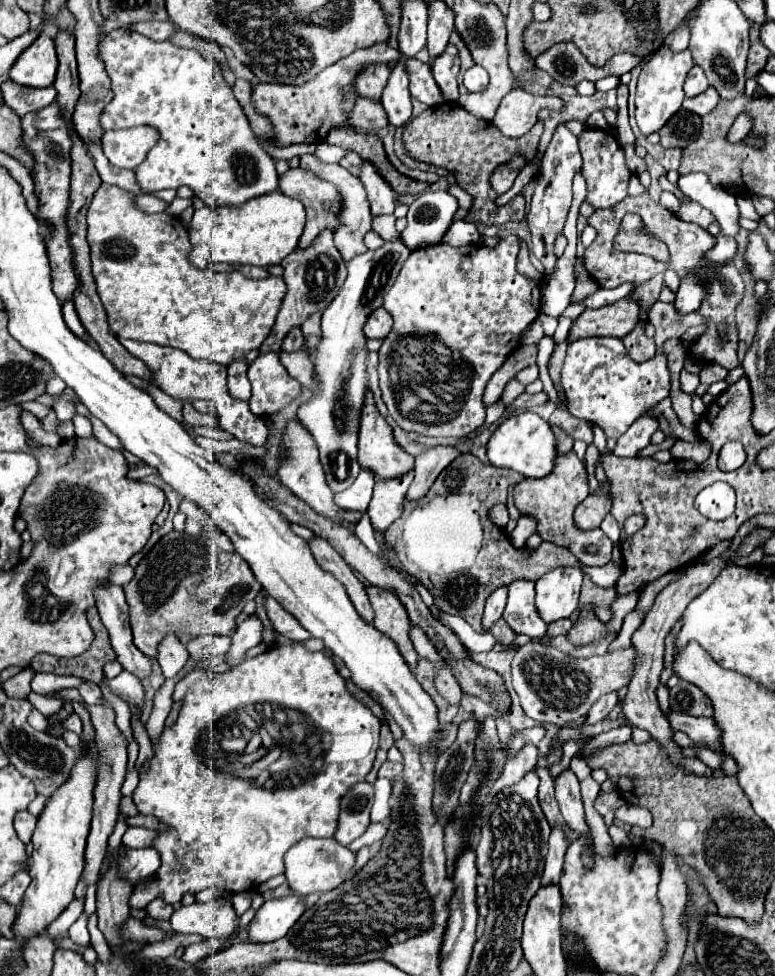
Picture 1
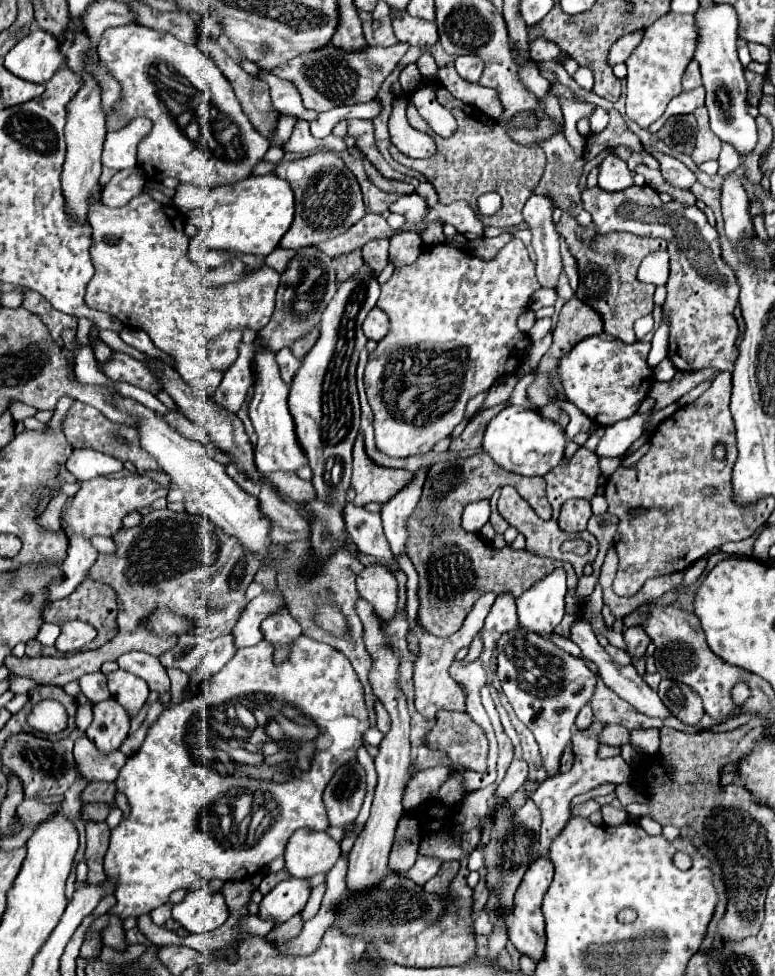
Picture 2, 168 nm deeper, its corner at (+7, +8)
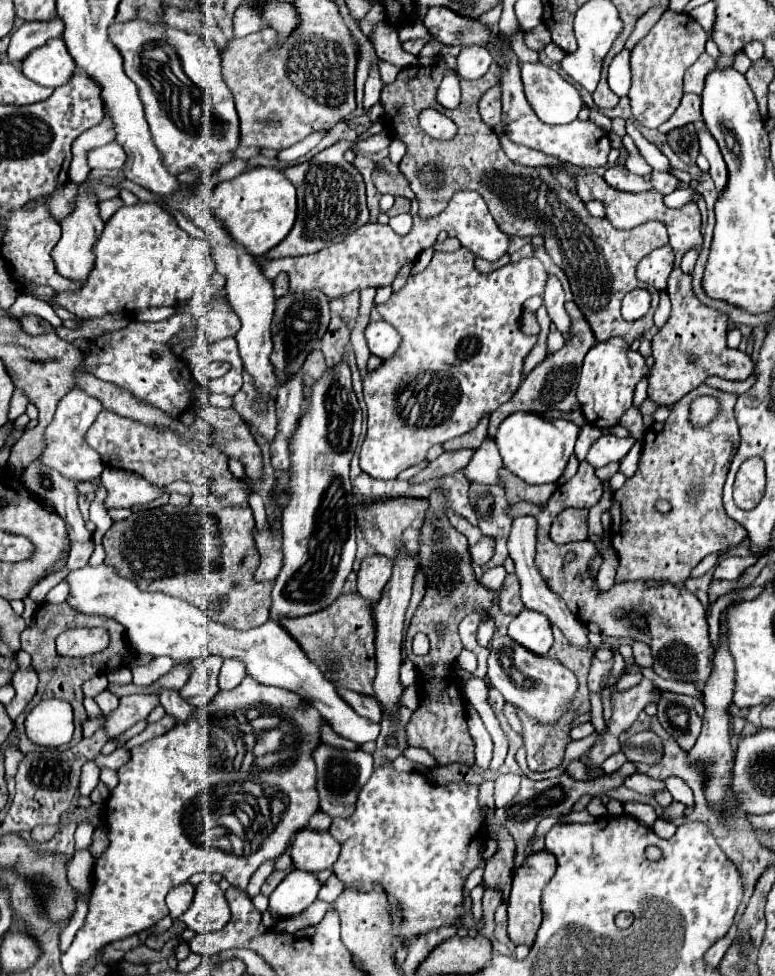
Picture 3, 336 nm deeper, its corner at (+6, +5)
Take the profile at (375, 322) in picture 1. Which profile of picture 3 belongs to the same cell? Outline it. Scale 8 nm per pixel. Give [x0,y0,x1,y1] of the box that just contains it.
[366,321,400,359]

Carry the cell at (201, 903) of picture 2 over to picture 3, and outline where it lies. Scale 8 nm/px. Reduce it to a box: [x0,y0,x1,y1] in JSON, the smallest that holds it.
[180,881,230,933]

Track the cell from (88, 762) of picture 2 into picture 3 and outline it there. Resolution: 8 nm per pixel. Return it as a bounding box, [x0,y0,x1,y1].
[94,747,130,771]

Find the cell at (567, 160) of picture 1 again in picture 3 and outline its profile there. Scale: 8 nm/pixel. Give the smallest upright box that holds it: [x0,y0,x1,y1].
[544,275,570,337]

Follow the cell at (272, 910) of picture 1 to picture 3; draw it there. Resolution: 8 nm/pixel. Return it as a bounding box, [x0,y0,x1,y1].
[268,869,320,917]

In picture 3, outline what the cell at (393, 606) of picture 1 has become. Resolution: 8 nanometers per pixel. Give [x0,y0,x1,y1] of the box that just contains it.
[358,557,392,603]

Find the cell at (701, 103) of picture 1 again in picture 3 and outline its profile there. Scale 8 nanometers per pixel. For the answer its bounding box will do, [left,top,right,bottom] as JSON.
[658,93,702,133]

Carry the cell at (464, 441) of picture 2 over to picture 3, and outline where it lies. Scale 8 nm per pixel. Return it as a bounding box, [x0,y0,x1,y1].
[412,449,474,483]

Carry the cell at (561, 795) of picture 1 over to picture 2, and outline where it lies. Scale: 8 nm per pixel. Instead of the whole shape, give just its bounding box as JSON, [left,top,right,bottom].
[495,630,597,776]

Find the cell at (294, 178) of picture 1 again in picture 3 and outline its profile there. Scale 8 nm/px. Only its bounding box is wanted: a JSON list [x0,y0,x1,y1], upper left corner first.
[266,141,368,259]

